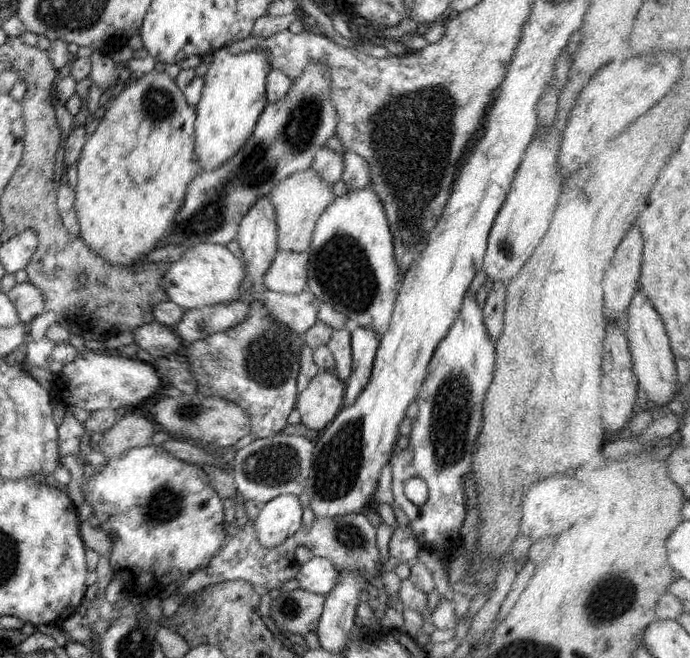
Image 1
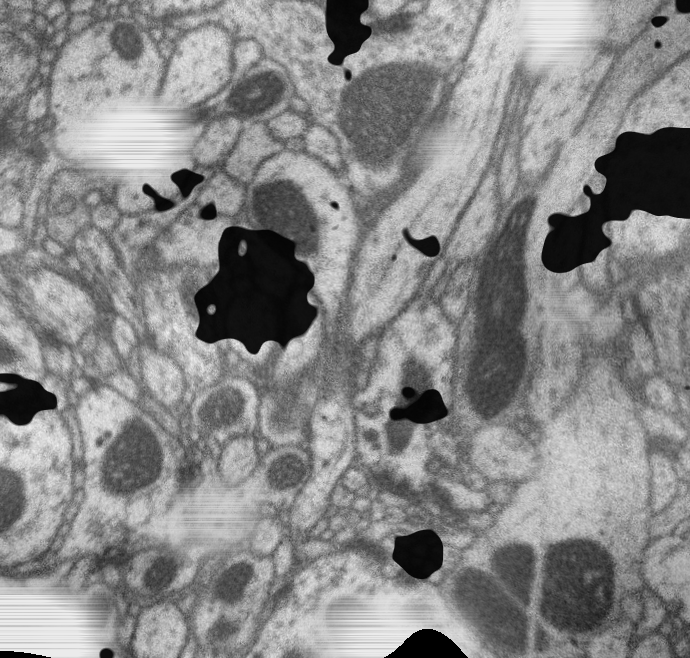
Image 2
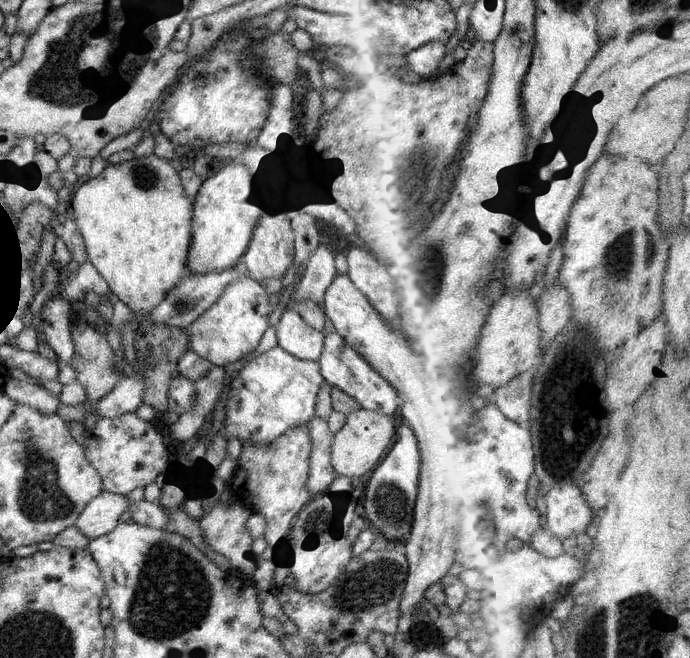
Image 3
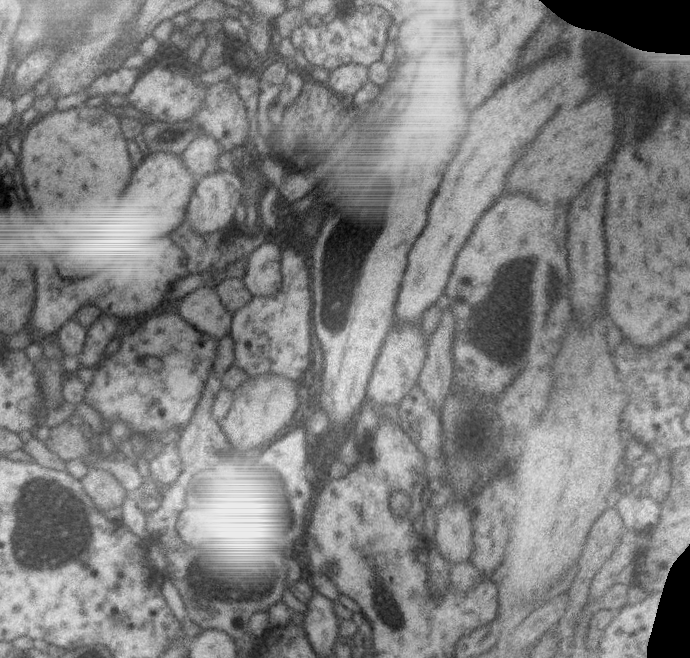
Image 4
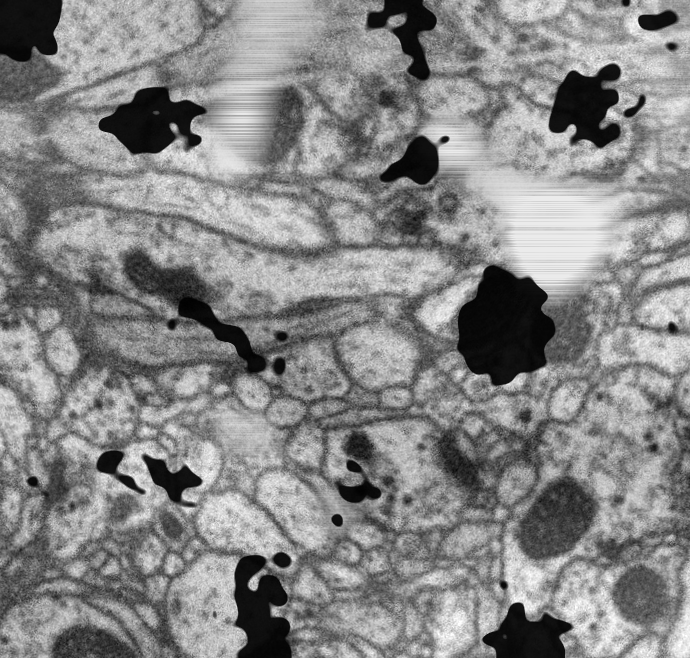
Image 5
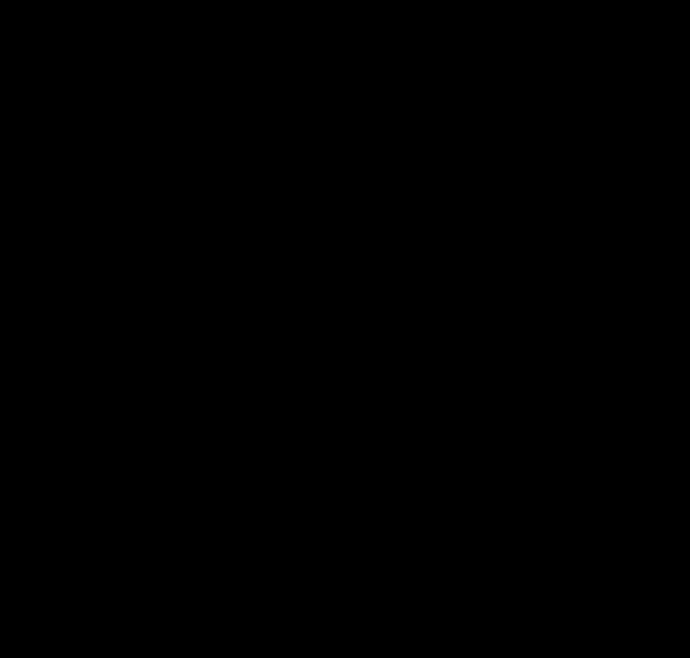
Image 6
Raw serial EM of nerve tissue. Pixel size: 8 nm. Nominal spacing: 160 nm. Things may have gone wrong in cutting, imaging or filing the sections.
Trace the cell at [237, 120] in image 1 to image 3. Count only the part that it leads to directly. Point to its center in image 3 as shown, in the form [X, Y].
[224, 212]

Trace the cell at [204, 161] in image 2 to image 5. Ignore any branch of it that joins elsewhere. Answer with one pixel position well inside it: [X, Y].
[198, 463]

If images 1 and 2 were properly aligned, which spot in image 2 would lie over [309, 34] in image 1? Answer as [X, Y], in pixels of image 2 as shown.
[297, 8]

